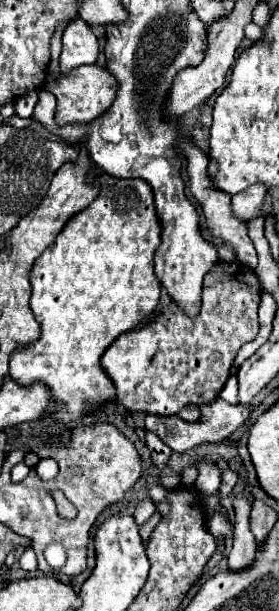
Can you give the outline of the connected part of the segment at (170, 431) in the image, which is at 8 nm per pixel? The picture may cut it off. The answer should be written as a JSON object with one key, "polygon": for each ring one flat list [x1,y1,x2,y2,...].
{"polygon":[[217,398,215,402,209,402,205,406,201,406,201,418,197,422,185,422,183,418,179,416,171,416,171,418,161,418,161,416,153,416,149,414,145,418,145,428,151,430,153,434,157,434,173,452,187,452,199,444,207,444,207,442,221,442,225,440,227,436,231,436,243,422,245,418,249,416,249,408,243,406,243,404,237,404,237,406,231,406,227,402,223,402,221,398]]}

